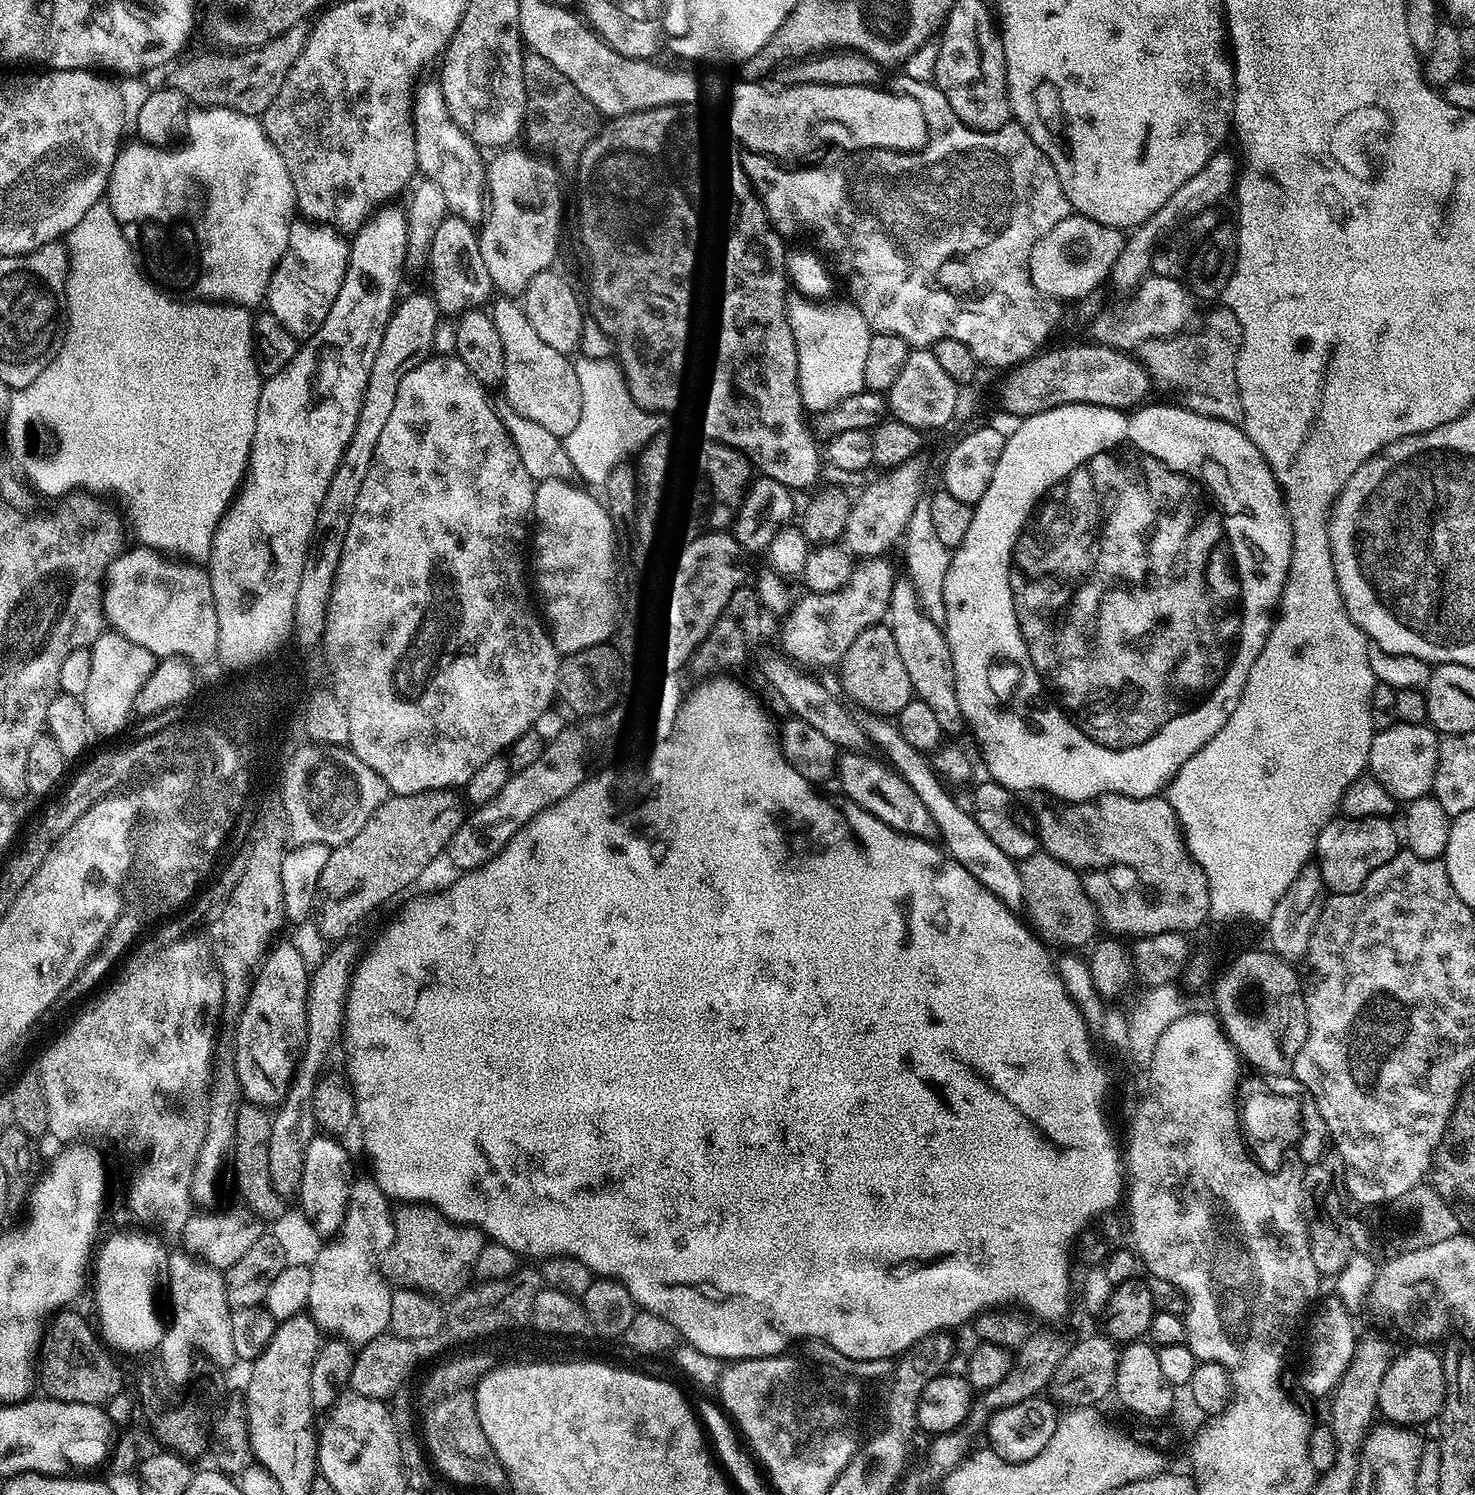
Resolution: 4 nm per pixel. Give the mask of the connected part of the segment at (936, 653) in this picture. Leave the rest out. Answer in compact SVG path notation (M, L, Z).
M893 591L892 601L888 603L886 623L894 634L894 642L898 642L898 652L902 654L902 664L906 666L906 674L910 674L915 699L926 702L926 706L934 710L938 726L942 726L945 737L956 738L960 731L965 731L966 725L962 706L958 706L954 658L950 654L948 638L937 621L936 625L930 617L924 616L919 602L916 601L915 591L900 591Z

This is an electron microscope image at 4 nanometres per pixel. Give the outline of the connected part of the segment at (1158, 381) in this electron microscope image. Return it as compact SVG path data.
M1217 306L1204 320L1204 333L1200 337L1177 334L1163 338L1145 340L1138 349L1138 359L1148 372L1151 387L1165 392L1179 407L1189 408L1211 420L1221 420L1227 424L1243 425L1244 411L1238 382L1236 381L1236 355L1240 352L1243 342L1242 326L1238 318L1228 308Z

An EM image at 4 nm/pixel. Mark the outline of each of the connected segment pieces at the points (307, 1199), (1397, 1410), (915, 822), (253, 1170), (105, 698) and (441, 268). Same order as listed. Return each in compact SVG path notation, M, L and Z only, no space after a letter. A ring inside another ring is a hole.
M318 1134L306 1146L306 1166L302 1166L302 1182L298 1193L298 1208L323 1238L335 1237L344 1222L348 1199L352 1193L354 1175L352 1160L339 1139Z
M1424 1342L1413 1343L1413 1348L1408 1348L1404 1353L1397 1355L1392 1361L1392 1365L1386 1370L1386 1374L1382 1378L1382 1387L1378 1389L1378 1402L1376 1407L1379 1415L1385 1421L1398 1424L1401 1426L1420 1426L1416 1424L1424 1424L1427 1420L1435 1421L1440 1415L1440 1407L1444 1401L1446 1392L1444 1371L1442 1370L1442 1362L1435 1347L1429 1346Z
M864 752L843 753L837 763L836 775L837 781L840 780L842 784L843 795L862 806L868 813L874 814L880 822L886 823L886 826L890 826L891 829L918 837L921 840L935 841L940 832L929 810L896 771L887 765L884 766L868 757L868 754Z
M241 1103L236 1111L236 1144L232 1147L230 1168L236 1171L236 1188L240 1191L243 1207L250 1209L260 1220L273 1222L286 1211L285 1197L274 1190L270 1182L270 1130L272 1116L259 1104Z
M105 630L90 645L90 670L92 671L92 702L85 703L85 714L91 731L98 737L116 736L128 724L132 716L132 708L137 707L140 691L156 668L158 657L150 654L146 646L138 646L138 642L130 642L115 630ZM105 684L108 688L100 688Z
M445 215L444 221L434 230L432 241L428 244L426 253L428 259L428 289L429 295L436 304L439 313L461 315L466 311L476 310L484 306L492 285L484 274L476 274L474 266L482 265L480 253L480 237L477 229L471 223L460 217Z

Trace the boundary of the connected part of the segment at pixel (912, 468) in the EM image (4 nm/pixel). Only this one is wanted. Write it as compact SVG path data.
M922 454L895 465L888 473L872 481L850 507L845 526L843 541L845 547L858 558L883 557L892 545L907 531L910 518L919 511L919 504L926 490L926 468L928 466Z

